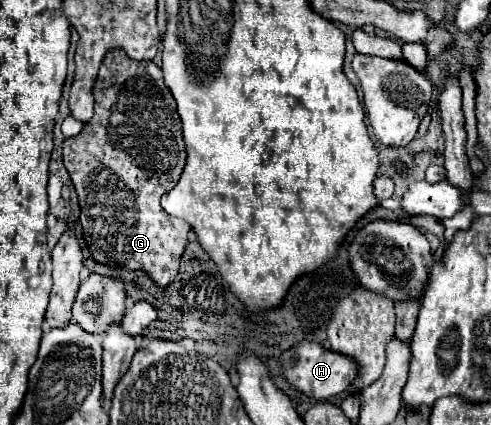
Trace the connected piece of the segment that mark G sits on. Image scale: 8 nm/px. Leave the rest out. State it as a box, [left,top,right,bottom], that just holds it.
[62,49,190,285]

